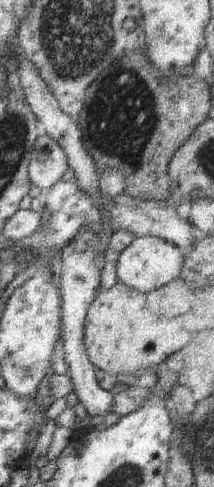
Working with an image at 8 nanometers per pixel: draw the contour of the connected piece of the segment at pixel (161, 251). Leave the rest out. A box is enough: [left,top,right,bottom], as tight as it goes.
[116,235,183,293]

